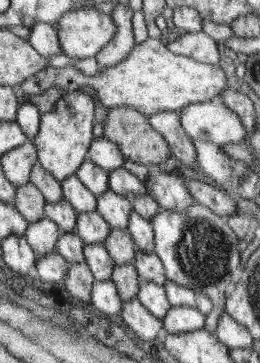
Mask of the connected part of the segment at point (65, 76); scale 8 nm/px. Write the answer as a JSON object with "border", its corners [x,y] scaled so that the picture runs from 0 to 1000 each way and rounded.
{"border":[[[569,102],[558,116],[523,121],[458,176],[419,187],[381,185],[381,190],[381,207],[335,212],[281,179],[231,187],[185,185],[154,193],[154,201],[115,212],[108,223],[92,223],[88,234],[69,245],[96,264],[162,259],[196,240],[238,248],[242,264],[265,256],[331,256],[346,251],[358,267],[373,267],[373,275],[419,300],[488,289],[542,306],[550,314],[604,314],[612,309],[665,309],[738,287],[819,275],[827,267],[842,267],[873,240],[873,209],[865,209],[865,198],[858,198],[846,179],[815,179],[712,152],[685,152],[650,138],[615,105],[588,102]]]}

